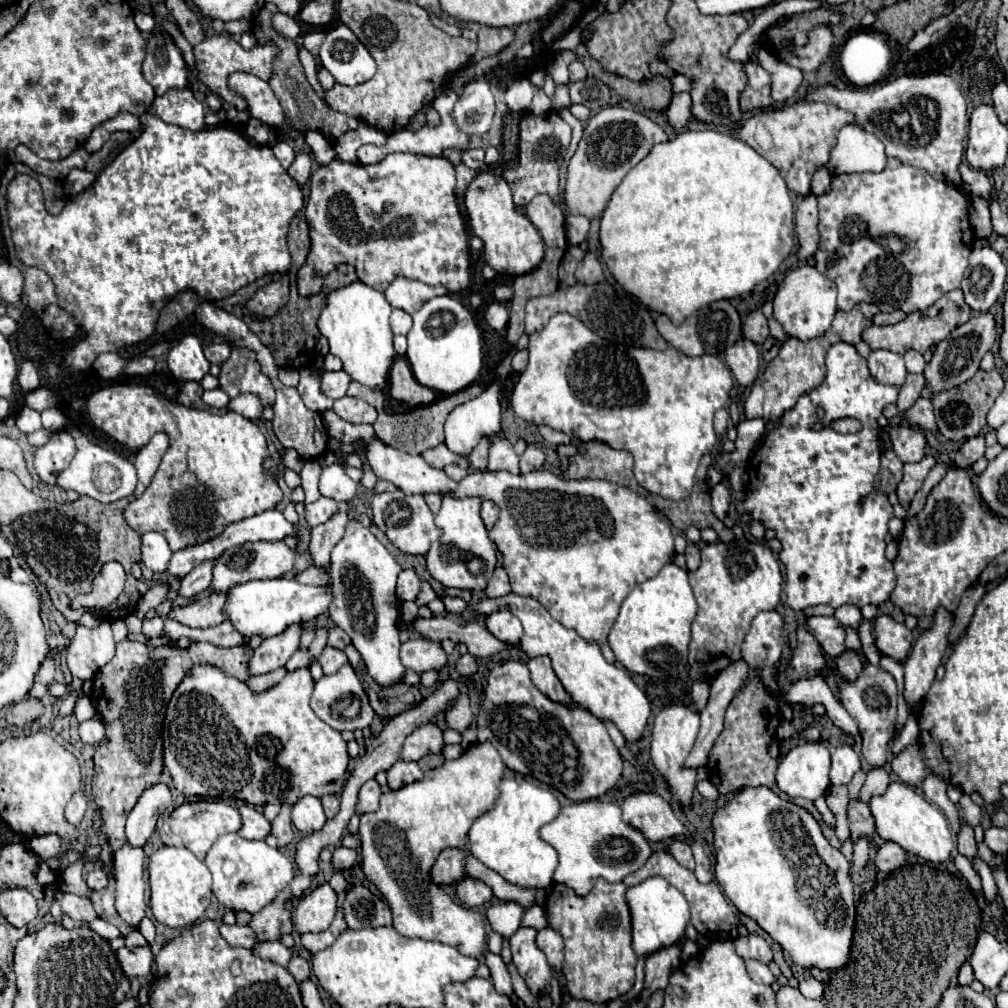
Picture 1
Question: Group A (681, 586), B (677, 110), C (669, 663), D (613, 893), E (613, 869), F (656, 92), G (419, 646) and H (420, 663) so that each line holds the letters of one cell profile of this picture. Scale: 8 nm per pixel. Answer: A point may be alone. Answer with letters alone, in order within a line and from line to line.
A C
B
D
E
F
G H

